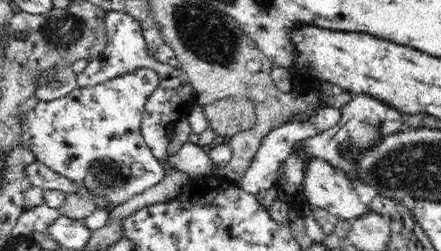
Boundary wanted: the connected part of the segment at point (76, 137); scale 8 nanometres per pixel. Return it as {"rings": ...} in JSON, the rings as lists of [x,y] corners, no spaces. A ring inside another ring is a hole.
{"rings":[[[149,68],[90,87],[77,88],[65,97],[39,102],[18,126],[22,143],[31,145],[36,157],[57,173],[88,185],[96,195],[123,203],[133,195],[159,185],[168,170],[153,155],[140,130],[141,111],[158,86],[158,73]]]}

